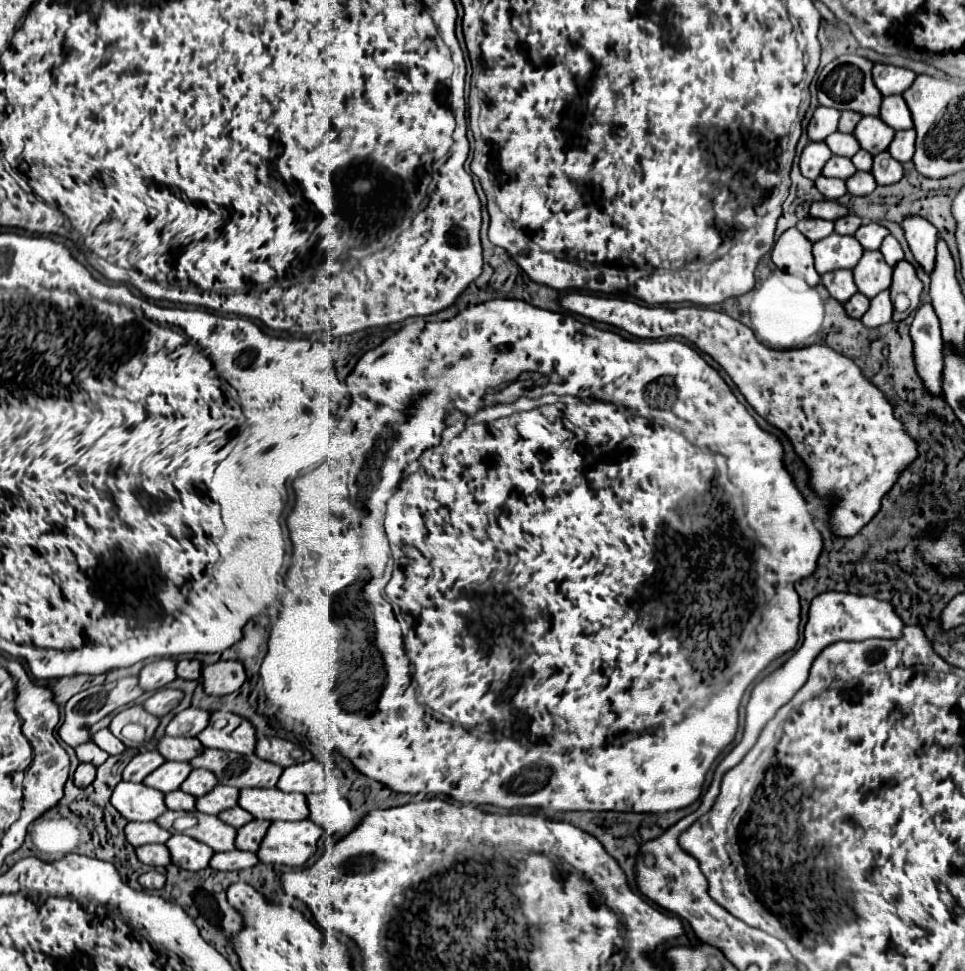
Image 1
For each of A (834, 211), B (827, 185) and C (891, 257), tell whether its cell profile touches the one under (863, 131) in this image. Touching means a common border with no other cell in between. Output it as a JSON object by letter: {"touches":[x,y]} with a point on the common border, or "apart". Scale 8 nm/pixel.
{"A":"apart","B":"apart","C":"apart"}

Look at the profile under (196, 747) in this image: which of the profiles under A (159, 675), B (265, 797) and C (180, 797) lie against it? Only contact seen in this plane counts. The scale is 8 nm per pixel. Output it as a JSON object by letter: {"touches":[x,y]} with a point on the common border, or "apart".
{"A":"apart","B":"apart","C":"apart"}

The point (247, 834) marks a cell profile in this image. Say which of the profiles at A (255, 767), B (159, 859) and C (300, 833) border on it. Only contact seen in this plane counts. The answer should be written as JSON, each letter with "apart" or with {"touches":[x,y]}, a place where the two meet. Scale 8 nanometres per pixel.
{"A":"apart","B":"apart","C":{"touches":[263,837]}}

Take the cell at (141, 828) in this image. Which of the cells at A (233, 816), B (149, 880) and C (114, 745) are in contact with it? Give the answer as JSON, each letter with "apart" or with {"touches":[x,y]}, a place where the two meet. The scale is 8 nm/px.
{"A":"apart","B":"apart","C":"apart"}

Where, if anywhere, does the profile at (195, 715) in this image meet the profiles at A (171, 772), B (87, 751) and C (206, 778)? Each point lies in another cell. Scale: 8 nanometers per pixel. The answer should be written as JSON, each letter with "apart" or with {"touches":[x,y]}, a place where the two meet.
{"A":"apart","B":"apart","C":"apart"}

